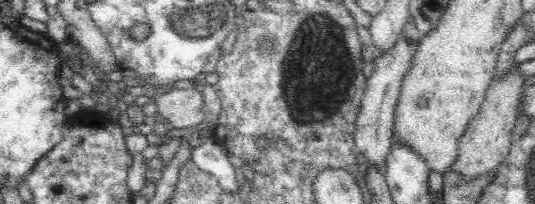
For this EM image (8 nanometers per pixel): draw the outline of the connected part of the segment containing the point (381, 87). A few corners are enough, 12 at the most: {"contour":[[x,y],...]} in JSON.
{"contour":[[407,23],[368,70],[357,151],[384,173],[400,88],[422,35]]}

